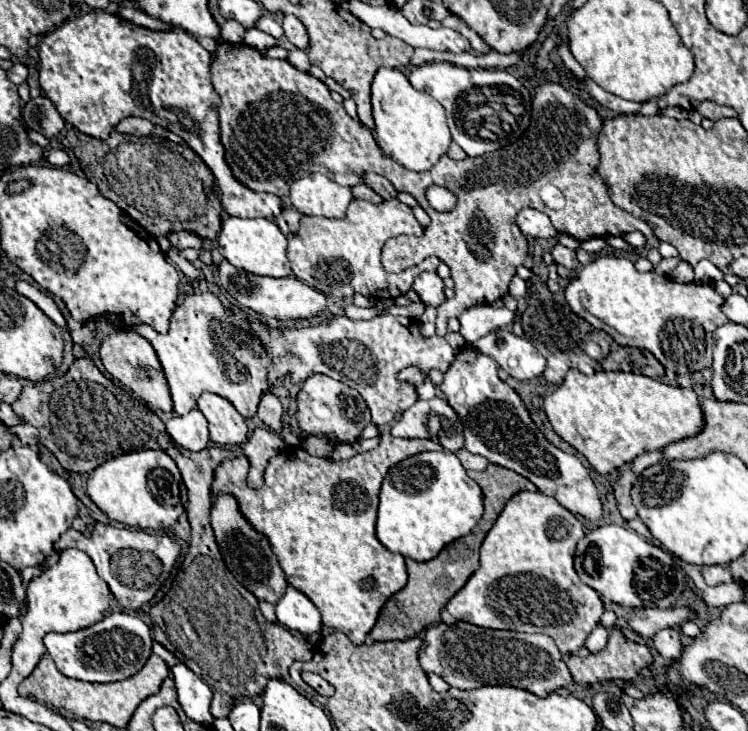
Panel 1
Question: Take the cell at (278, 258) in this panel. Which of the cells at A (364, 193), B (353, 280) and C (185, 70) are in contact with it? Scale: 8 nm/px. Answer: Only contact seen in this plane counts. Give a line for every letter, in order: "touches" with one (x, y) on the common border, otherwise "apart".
A: apart
B: touches (287, 256)
C: touches (249, 218)

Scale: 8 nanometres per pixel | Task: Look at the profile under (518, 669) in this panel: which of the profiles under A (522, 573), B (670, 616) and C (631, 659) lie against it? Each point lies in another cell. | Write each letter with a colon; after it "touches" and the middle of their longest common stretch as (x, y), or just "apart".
A: touches (514, 631)
B: apart
C: touches (569, 671)

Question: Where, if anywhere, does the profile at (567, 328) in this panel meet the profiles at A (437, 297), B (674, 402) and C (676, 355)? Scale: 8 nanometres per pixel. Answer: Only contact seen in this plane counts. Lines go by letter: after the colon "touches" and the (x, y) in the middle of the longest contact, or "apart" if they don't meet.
A: apart
B: touches (579, 371)
C: touches (588, 322)

